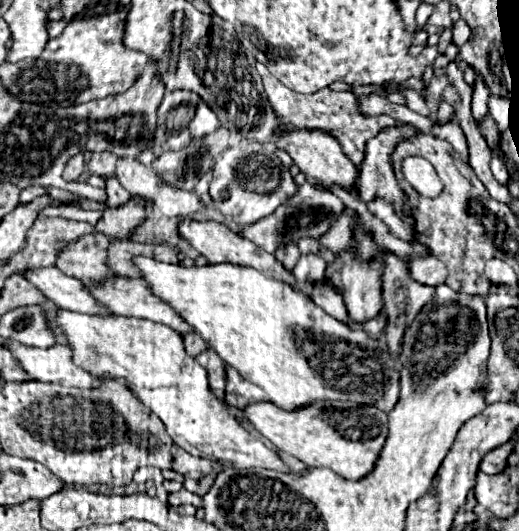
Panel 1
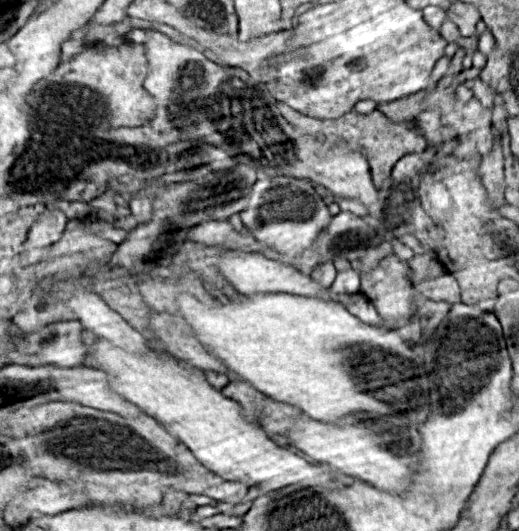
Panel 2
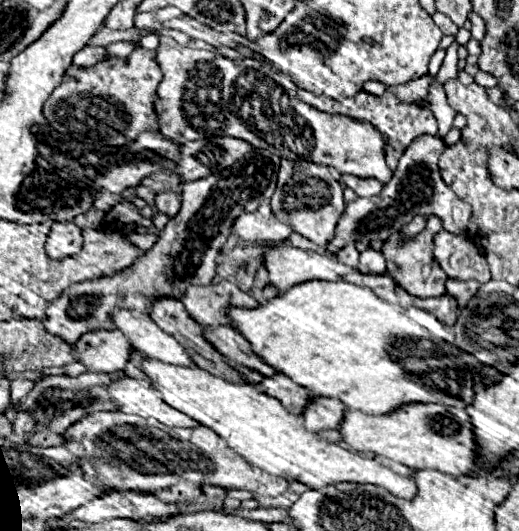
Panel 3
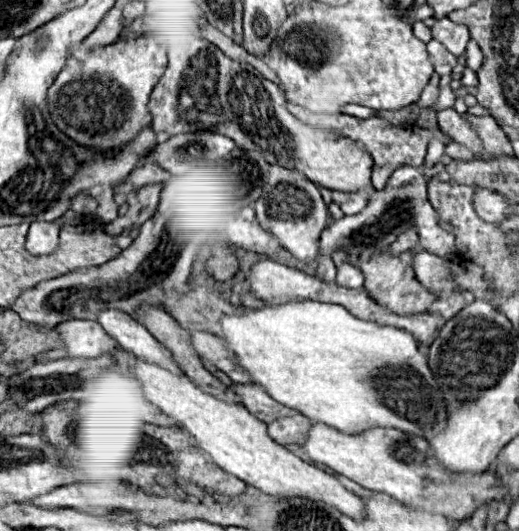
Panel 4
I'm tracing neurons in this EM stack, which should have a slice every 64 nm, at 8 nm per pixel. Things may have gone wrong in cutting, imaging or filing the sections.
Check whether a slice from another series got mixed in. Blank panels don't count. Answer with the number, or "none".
none

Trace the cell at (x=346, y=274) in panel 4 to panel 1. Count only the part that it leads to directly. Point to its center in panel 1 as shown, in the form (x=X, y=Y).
(x=310, y=268)

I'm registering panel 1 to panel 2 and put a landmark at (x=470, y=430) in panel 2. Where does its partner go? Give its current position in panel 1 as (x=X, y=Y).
(x=442, y=408)

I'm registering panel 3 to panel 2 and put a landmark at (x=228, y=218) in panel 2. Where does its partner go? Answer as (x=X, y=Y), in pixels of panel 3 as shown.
(x=258, y=205)

